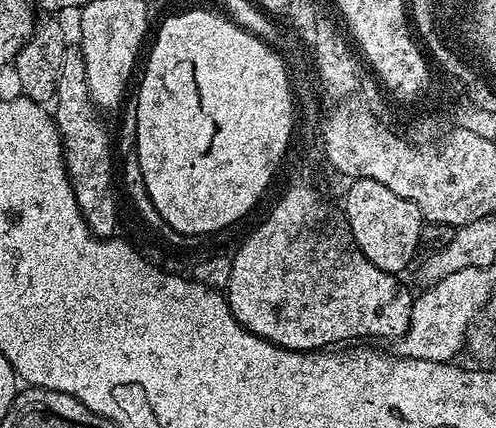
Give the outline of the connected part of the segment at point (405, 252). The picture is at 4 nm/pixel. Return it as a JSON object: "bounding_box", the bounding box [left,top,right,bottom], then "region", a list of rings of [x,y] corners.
{"bounding_box":[341,179,425,276],"region":[[[354,179],[350,183],[347,195],[343,198],[341,213],[347,219],[347,226],[355,241],[355,247],[365,255],[377,268],[399,276],[402,270],[415,258],[419,250],[419,237],[423,234],[425,219],[421,208],[405,196],[377,184],[377,180]]]}

